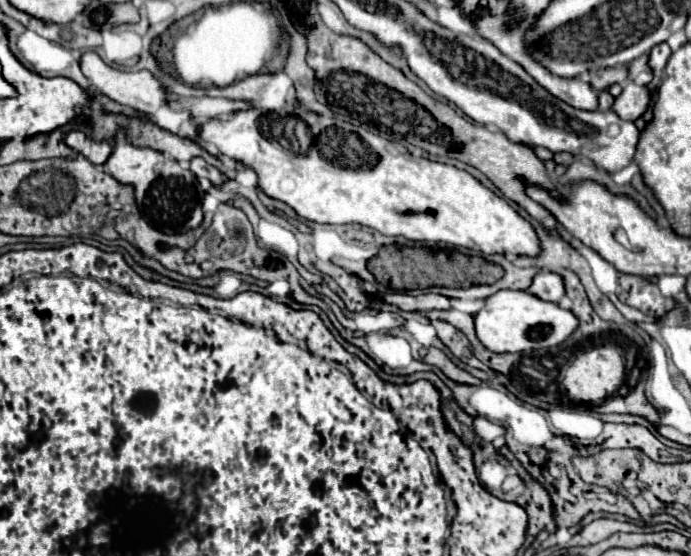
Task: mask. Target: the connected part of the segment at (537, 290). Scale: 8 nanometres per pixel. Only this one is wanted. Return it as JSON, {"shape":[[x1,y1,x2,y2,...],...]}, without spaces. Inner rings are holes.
{"shape":[[545,271,545,273,537,273,535,275,533,285,529,287,529,291,533,295,537,295,539,299,557,303,565,295,565,283,563,283,563,277,559,273]]}

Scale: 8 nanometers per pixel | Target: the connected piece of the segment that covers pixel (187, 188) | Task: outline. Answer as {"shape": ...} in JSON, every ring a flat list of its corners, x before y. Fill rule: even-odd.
{"shape":[[117,129,115,147,103,165,103,169,121,183,131,183,135,187,137,205,141,215,157,229,165,233,185,233,195,229,203,221,201,211,201,187,193,173,187,173,179,167,175,159,163,157,161,151,151,147,135,147,127,141,127,129]]}

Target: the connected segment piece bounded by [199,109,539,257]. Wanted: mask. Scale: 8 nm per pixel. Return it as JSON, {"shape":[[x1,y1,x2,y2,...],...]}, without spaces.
{"shape":[[239,111,231,121,205,121,201,125,201,141,205,147,215,147,219,153,241,161,257,173,259,189,279,201,291,205,297,215,315,223,359,223,377,229,383,235,403,235,411,241,449,243,457,247,469,247,481,253,515,253,515,255,539,255,539,239,529,225,503,197,495,195,481,181,467,171,453,165,443,165,429,159,415,159,403,145,387,141,377,135,361,135,335,127,331,119,319,119,317,113,305,113,303,121,311,133,311,147,307,153,295,153,283,149,275,139,261,133,261,111]]}

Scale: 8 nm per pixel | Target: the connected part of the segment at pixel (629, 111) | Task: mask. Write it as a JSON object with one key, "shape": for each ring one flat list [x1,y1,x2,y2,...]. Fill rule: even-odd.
{"shape":[[629,81,623,87,621,95,615,97,615,101,611,105,611,111,615,111,621,119,635,121,637,117,643,115,647,103,649,103,649,91,647,91,647,87,641,87,641,85,635,85,633,81]]}

